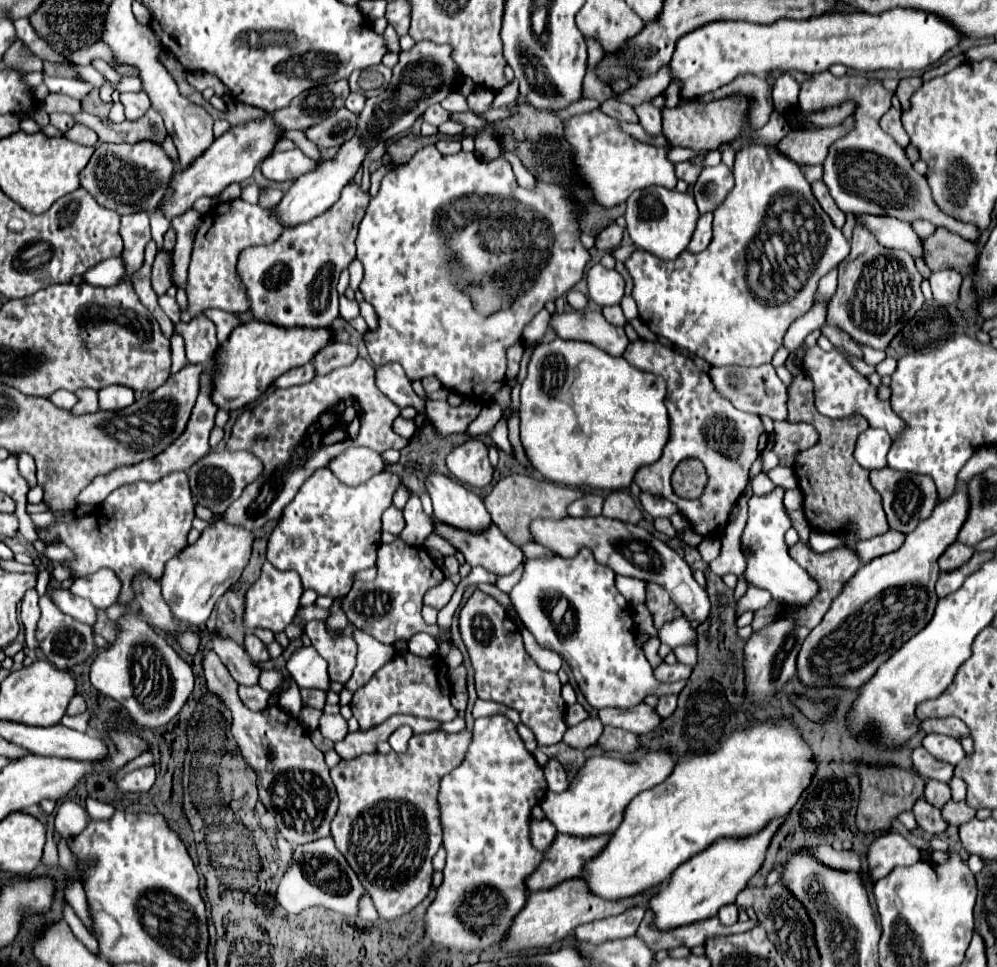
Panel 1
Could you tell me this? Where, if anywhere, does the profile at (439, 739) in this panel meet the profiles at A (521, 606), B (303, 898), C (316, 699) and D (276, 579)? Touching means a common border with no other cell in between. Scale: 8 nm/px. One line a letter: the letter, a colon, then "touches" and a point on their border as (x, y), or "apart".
A: apart
B: touches (348, 863)
C: apart
D: apart

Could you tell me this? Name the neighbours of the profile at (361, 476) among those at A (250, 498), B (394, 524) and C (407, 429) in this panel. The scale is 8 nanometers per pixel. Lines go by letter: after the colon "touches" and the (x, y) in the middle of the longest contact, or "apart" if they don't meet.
A: touches (355, 446)
B: apart
C: apart

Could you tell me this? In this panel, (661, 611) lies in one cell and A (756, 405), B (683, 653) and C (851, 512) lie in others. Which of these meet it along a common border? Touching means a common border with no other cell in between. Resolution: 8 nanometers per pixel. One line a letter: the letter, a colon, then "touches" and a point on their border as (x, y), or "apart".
A: apart
B: apart
C: apart

